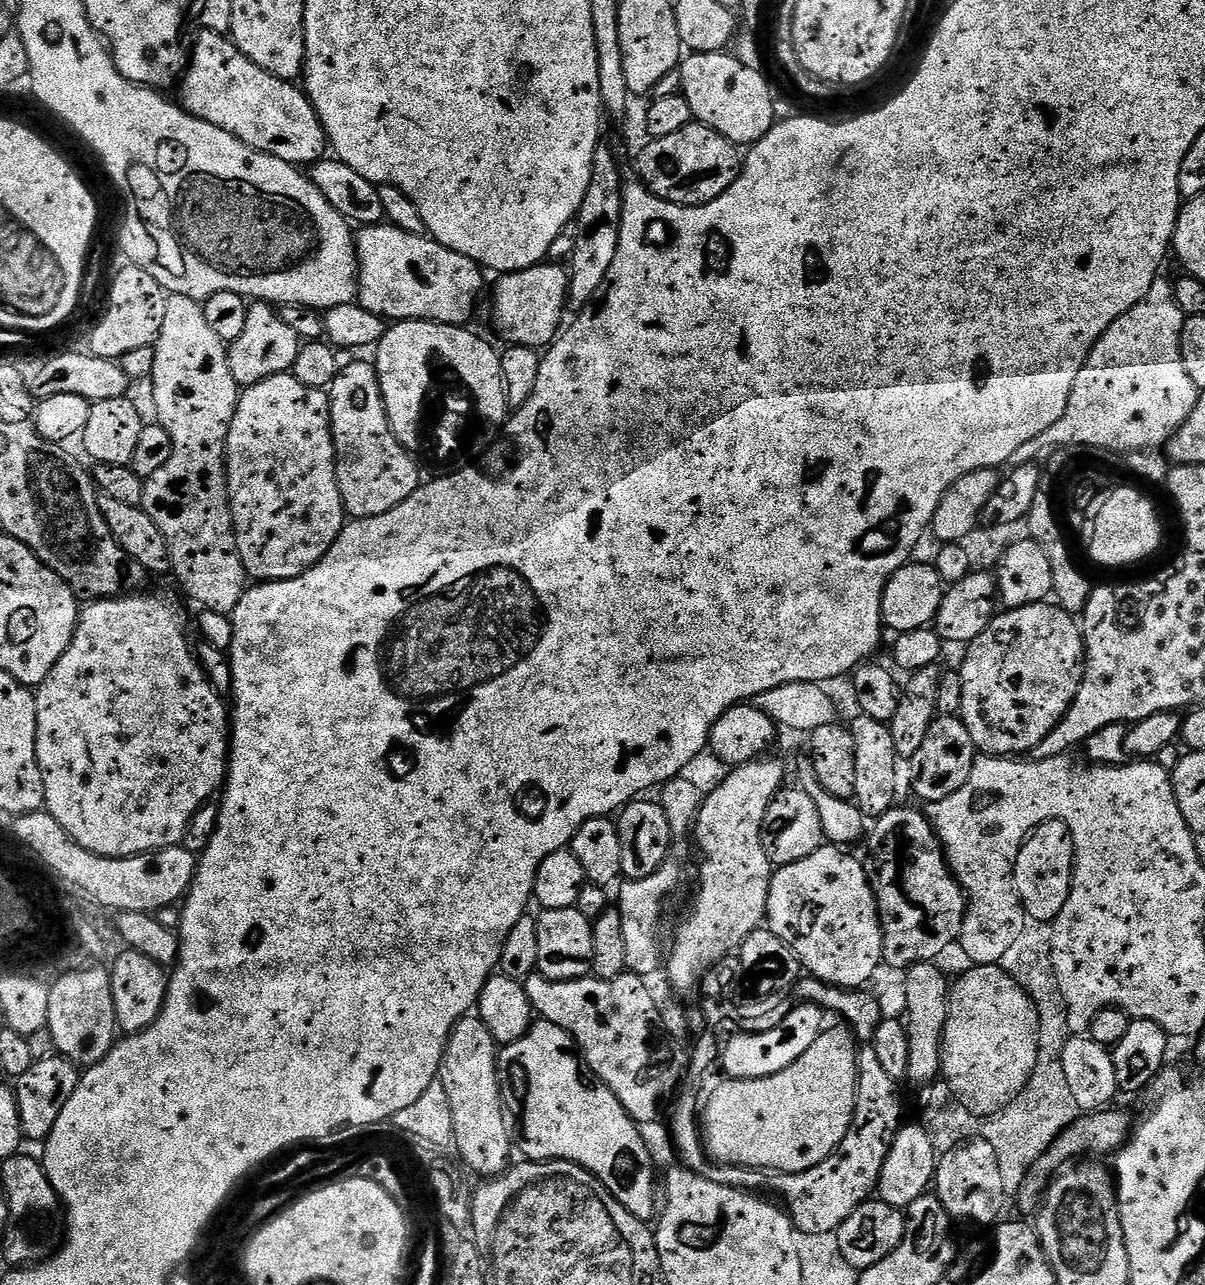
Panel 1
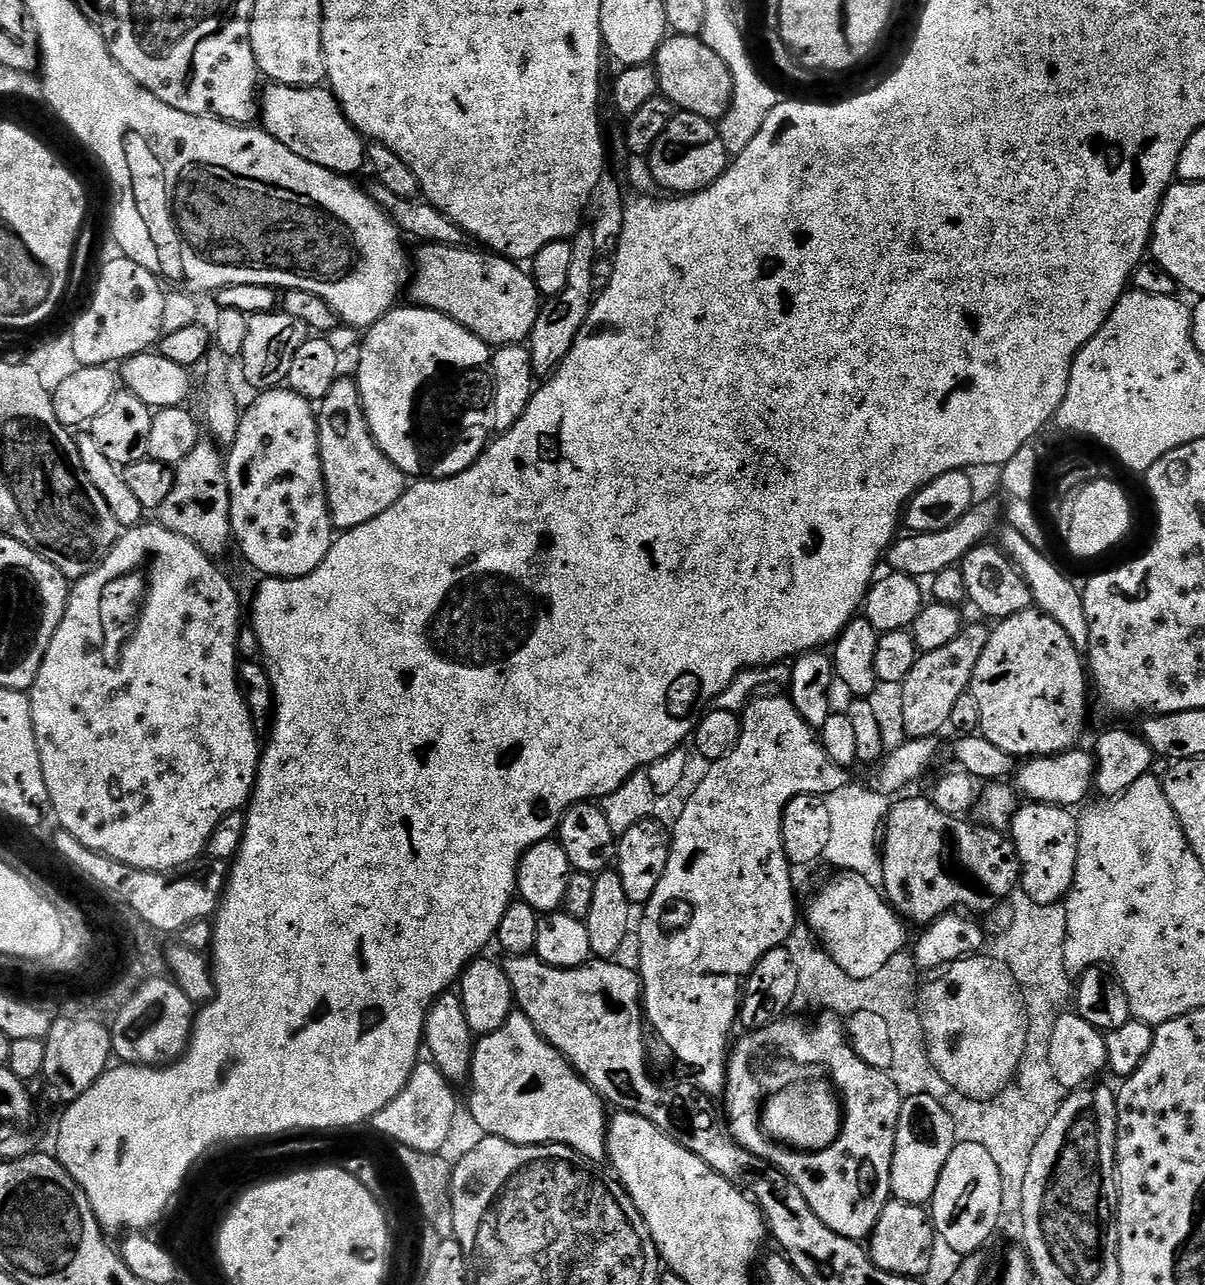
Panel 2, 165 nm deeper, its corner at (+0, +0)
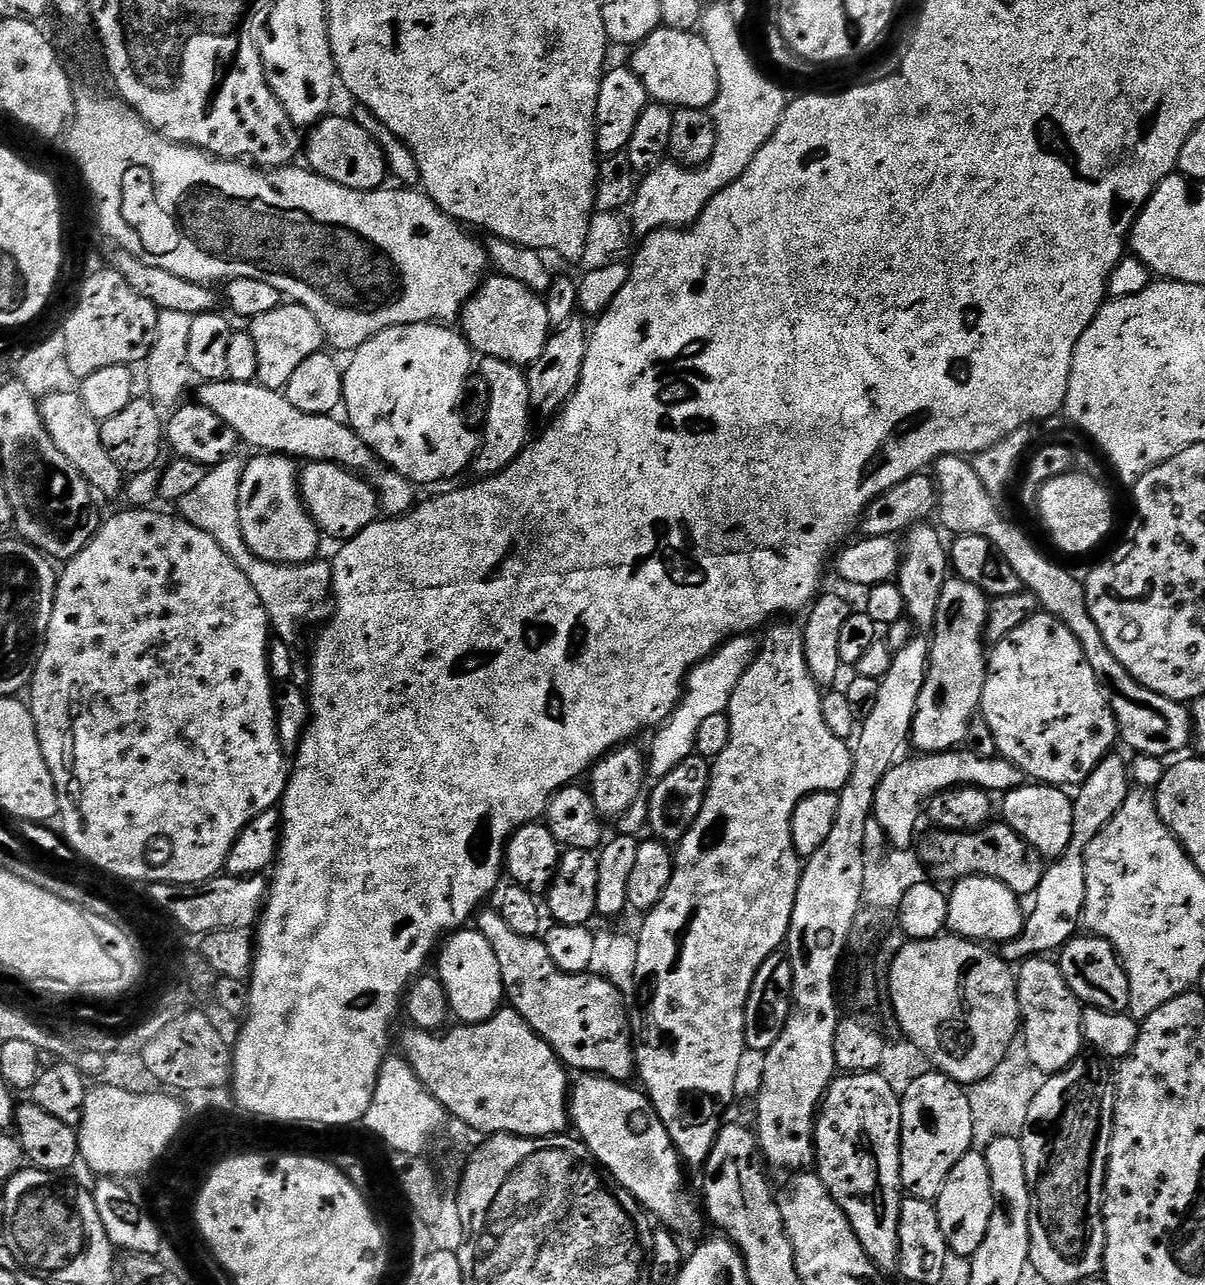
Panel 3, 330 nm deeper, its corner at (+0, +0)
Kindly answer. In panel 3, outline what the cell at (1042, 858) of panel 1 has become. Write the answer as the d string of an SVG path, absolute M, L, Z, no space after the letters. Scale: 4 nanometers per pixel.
M1025 782L1013 792L1003 793L1004 816L1003 823L1010 825L1045 861L1053 862L1070 845L1071 830L1074 827L1073 797L1064 793L1063 787L1042 784L1039 782Z

